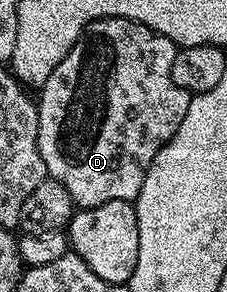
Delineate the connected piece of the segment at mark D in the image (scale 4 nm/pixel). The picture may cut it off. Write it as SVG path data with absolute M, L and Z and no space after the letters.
M103 17L92 21L50 79L39 86L38 151L46 163L48 177L70 191L73 206L93 209L114 199L135 202L142 191L146 171L158 151L186 119L190 93L176 86L171 67L178 46L166 35L125 17Z

